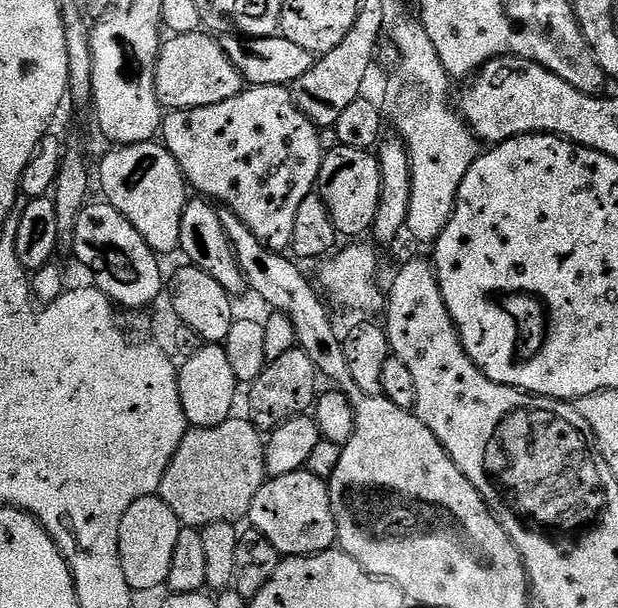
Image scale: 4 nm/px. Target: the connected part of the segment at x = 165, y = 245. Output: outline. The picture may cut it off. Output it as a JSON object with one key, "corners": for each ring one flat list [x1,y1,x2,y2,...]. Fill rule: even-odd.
{"corners":[[161,141,110,148,102,158,98,178,102,181,101,197,109,202,112,208,116,208,116,212,120,212,120,216,124,216,124,220,128,220,128,224,132,224,132,228,140,232,140,236,144,236,144,240,154,249,155,254,165,256,179,249,180,220,184,216,184,208,188,201,188,183,182,175,180,164,176,164,172,152,168,152]]}

